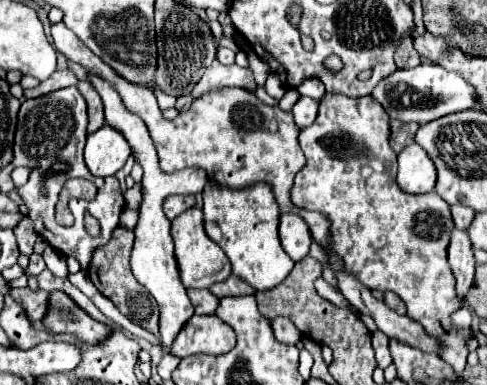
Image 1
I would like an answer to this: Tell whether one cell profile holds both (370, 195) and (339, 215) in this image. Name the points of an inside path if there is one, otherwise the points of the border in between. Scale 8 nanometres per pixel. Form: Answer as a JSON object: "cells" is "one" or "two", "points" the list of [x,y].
{"cells":"one","points":[[357,208]]}

